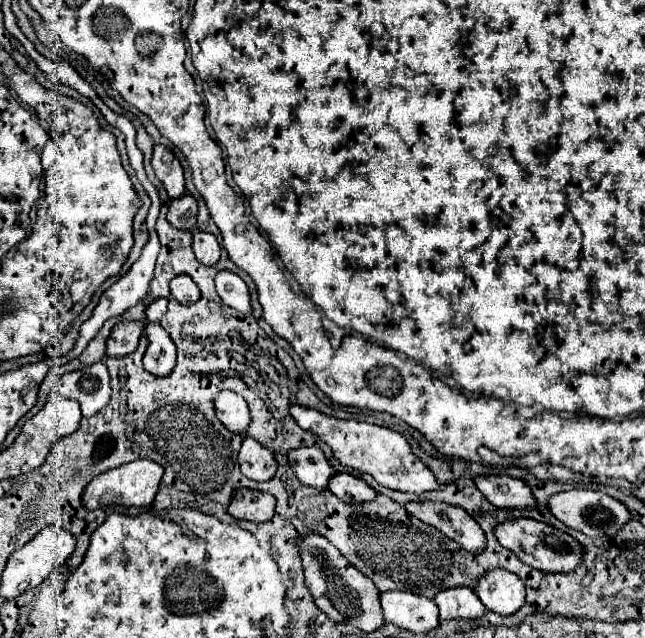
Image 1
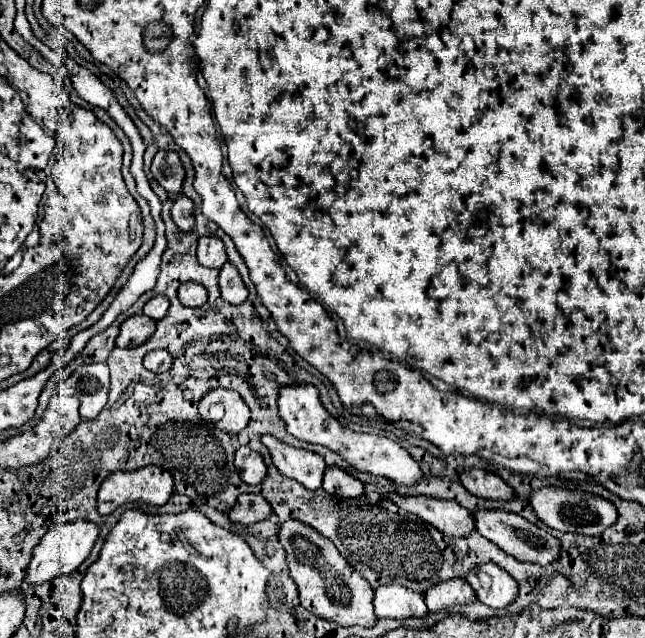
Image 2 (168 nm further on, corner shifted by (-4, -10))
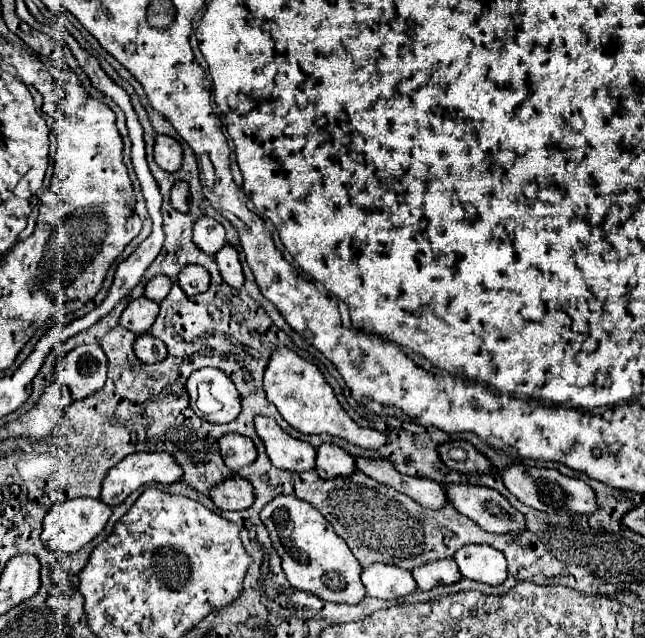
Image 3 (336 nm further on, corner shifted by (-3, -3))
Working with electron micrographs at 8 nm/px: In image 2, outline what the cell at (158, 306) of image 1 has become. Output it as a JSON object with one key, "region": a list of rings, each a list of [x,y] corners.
{"region":[[[156,295],[156,297],[152,297],[152,299],[144,305],[144,315],[152,317],[154,321],[160,321],[160,319],[168,313],[168,307],[170,307],[168,299],[162,297],[162,295]]]}

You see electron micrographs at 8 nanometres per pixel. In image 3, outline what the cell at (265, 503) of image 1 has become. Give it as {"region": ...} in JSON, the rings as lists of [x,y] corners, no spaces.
{"region":[[[233,476],[213,486],[209,490],[209,498],[219,510],[245,510],[255,502],[255,492],[245,478]]]}

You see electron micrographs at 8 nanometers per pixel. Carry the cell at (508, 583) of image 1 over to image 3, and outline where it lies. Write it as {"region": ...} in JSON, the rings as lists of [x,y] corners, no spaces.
{"region":[[[467,544],[465,548],[457,550],[453,560],[457,562],[461,576],[477,582],[497,586],[503,584],[503,580],[507,578],[507,560],[493,546]]]}

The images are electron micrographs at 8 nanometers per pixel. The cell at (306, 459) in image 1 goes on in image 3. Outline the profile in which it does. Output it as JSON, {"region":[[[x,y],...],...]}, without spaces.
{"region":[[[255,416],[255,432],[265,444],[269,460],[283,470],[305,472],[315,468],[315,448],[289,436],[273,418]]]}

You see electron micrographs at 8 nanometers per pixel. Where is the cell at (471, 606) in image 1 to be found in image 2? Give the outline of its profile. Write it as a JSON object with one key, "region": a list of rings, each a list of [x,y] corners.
{"region":[[[452,579],[428,589],[424,599],[430,611],[442,611],[454,605],[470,605],[476,601],[476,595],[464,579]]]}

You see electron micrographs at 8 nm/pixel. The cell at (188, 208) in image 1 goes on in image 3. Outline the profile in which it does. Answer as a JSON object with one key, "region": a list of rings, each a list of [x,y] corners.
{"region":[[[175,182],[171,188],[171,206],[179,212],[189,212],[189,184]]]}

